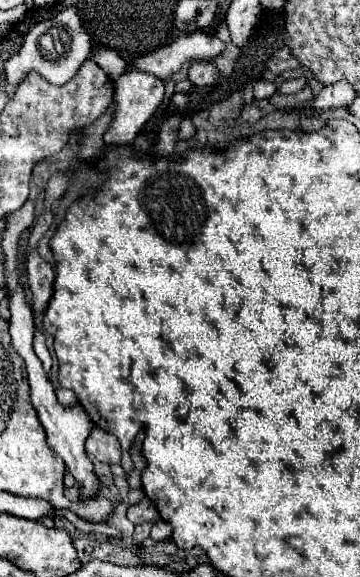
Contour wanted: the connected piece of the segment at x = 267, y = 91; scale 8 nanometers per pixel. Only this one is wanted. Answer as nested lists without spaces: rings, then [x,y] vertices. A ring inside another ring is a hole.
[[[260,80],[254,86],[254,98],[258,98],[258,100],[260,98],[270,98],[274,92],[276,92],[276,86],[272,82],[266,82],[266,80]]]

